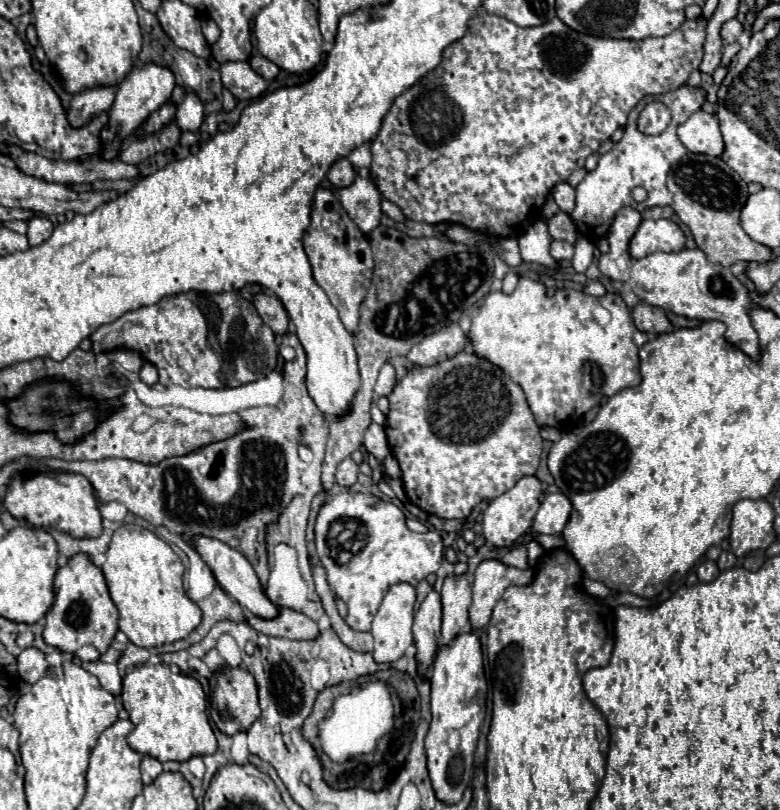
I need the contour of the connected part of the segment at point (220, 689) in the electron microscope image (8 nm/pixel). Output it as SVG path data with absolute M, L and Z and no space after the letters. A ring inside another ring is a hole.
M220 667L216 671L216 683L212 689L210 697L210 717L214 725L224 733L224 735L234 735L238 731L248 729L258 717L260 717L260 705L258 705L258 689L254 677L240 667Z

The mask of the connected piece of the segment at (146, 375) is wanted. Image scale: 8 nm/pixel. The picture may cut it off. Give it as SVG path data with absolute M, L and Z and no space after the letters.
M144 363L144 367L142 367L142 371L140 371L140 377L142 377L142 381L144 383L148 383L148 385L154 385L154 383L158 383L158 371L156 371L156 367L152 365L152 363Z

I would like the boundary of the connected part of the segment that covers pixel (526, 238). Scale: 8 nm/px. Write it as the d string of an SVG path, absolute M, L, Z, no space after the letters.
M536 221L534 225L528 227L528 231L518 239L520 243L520 255L522 261L530 261L530 263L538 263L546 269L560 269L558 263L550 257L550 243L552 237L548 235L546 223L544 221Z

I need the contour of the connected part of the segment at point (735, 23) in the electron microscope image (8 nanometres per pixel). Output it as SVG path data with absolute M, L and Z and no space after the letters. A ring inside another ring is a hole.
M734 17L734 19L730 19L728 23L724 23L724 27L722 27L722 39L724 39L726 43L734 43L734 41L740 37L742 31L744 31L744 25Z

